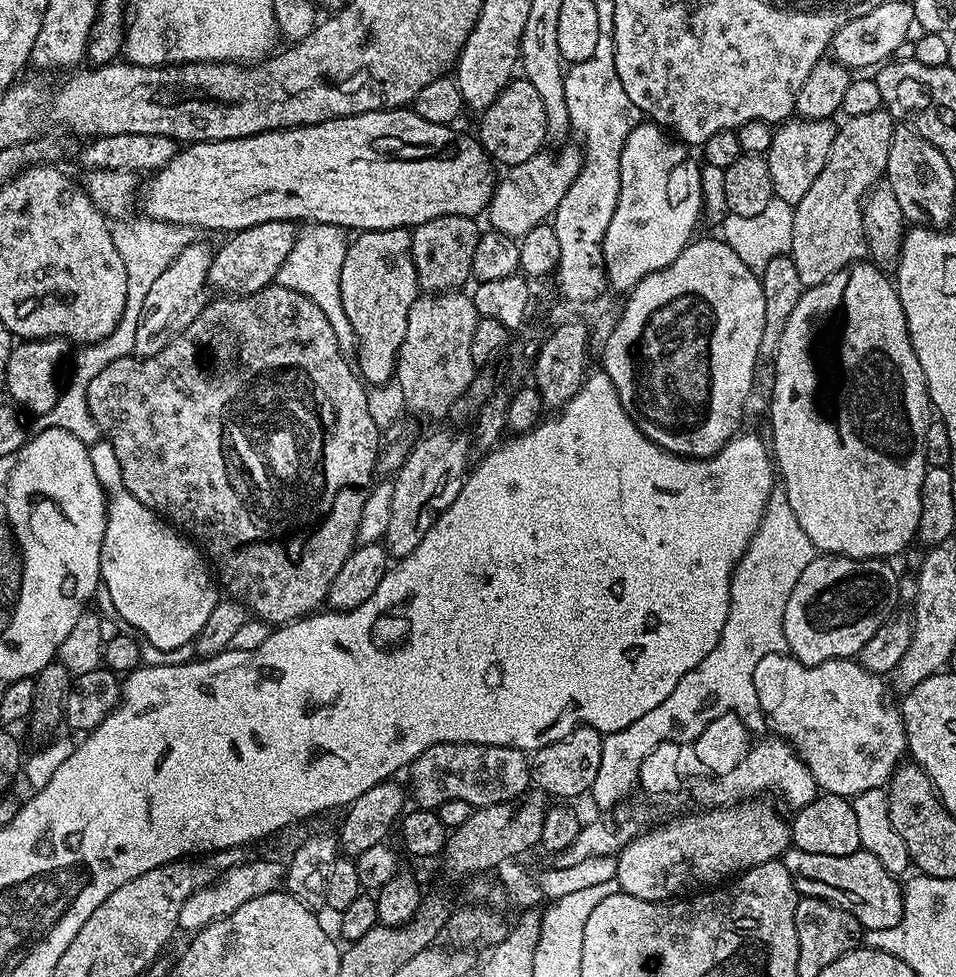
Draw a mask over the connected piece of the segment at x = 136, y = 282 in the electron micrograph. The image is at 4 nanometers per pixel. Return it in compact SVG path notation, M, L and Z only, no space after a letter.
M128 218L117 223L112 228L114 246L118 246L118 254L122 254L122 262L126 262L126 306L120 316L118 326L106 338L96 344L96 372L102 374L110 362L118 362L118 358L126 358L136 351L134 338L138 334L138 318L142 314L142 301L146 298L146 290L150 290L152 283L186 250L188 244L193 243L193 229L185 228L183 224L167 224L161 220L147 218Z

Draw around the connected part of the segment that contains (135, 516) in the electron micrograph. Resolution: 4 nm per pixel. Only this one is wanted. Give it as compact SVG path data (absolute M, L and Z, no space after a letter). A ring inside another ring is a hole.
M97 455L95 461L98 482L105 493L110 494L107 497L106 530L102 538L100 578L103 591L108 591L108 600L117 613L112 612L124 624L126 622L137 628L132 630L145 641L148 639L157 648L157 653L173 652L176 648L192 644L194 628L188 624L176 624L176 608L197 608L200 614L204 614L214 610L218 603L218 584L201 549L185 539L153 509L142 506L134 494L127 492L116 456Z

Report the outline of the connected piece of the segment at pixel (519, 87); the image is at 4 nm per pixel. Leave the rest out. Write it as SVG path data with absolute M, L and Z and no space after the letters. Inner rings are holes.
M523 78L509 80L508 85L498 94L498 98L490 102L490 106L484 109L478 120L480 144L497 165L511 166L526 162L526 158L534 158L548 140L546 106L542 103L538 90L534 90L534 86L530 86L530 82Z

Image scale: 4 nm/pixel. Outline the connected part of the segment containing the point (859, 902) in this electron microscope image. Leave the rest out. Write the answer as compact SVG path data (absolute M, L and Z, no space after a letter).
M789 847L782 862L800 896L813 896L830 902L850 914L864 930L886 930L900 921L904 893L902 884L874 858L863 850L854 854L810 854L810 850Z

